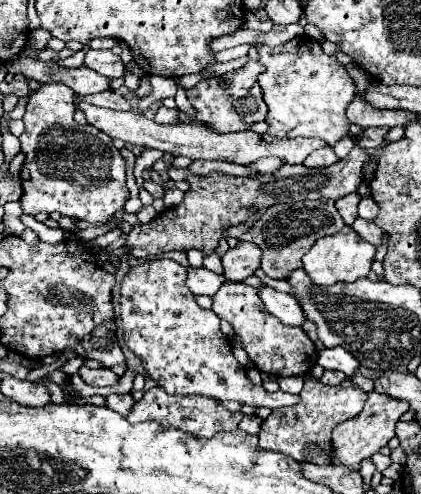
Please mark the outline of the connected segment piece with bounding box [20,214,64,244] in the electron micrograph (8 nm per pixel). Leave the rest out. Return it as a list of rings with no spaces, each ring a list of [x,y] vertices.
[[[22,214],[22,216],[20,216],[20,220],[22,220],[22,224],[24,224],[26,228],[32,228],[32,230],[40,236],[40,240],[42,240],[42,242],[56,244],[56,242],[62,242],[62,240],[64,240],[64,234],[62,234],[62,230],[60,230],[60,228],[48,228],[48,226],[44,226],[42,222],[34,220],[34,218],[32,218],[32,216],[28,216],[28,214]]]

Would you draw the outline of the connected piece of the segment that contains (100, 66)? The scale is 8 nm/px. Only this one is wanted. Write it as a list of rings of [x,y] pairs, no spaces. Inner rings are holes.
[[[88,50],[84,64],[106,78],[120,78],[126,72],[124,62],[112,50]]]

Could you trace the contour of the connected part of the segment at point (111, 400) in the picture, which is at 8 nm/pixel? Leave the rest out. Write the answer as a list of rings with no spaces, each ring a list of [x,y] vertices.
[[[110,394],[110,396],[106,396],[106,408],[114,410],[122,416],[126,416],[132,406],[134,406],[132,394]]]

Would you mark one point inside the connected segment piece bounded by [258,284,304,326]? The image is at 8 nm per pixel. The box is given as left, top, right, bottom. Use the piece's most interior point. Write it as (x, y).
(283, 306)

